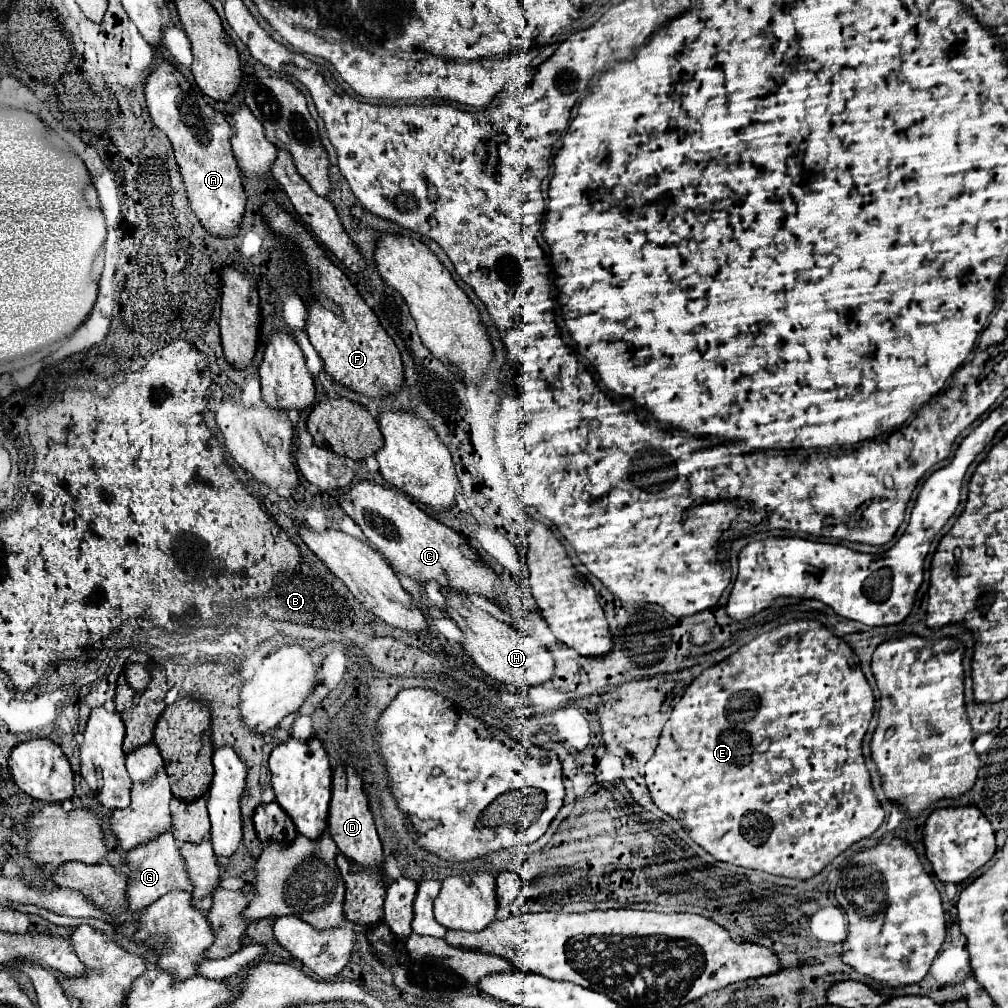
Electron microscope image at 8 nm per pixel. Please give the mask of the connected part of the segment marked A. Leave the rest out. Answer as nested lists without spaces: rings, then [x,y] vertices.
[[[169,62],[157,64],[145,84],[147,108],[153,124],[171,140],[179,172],[187,190],[189,206],[199,218],[201,226],[219,238],[231,238],[239,232],[245,214],[245,190],[241,172],[231,152],[231,126],[225,116],[215,112],[203,96],[195,96],[191,84]]]

